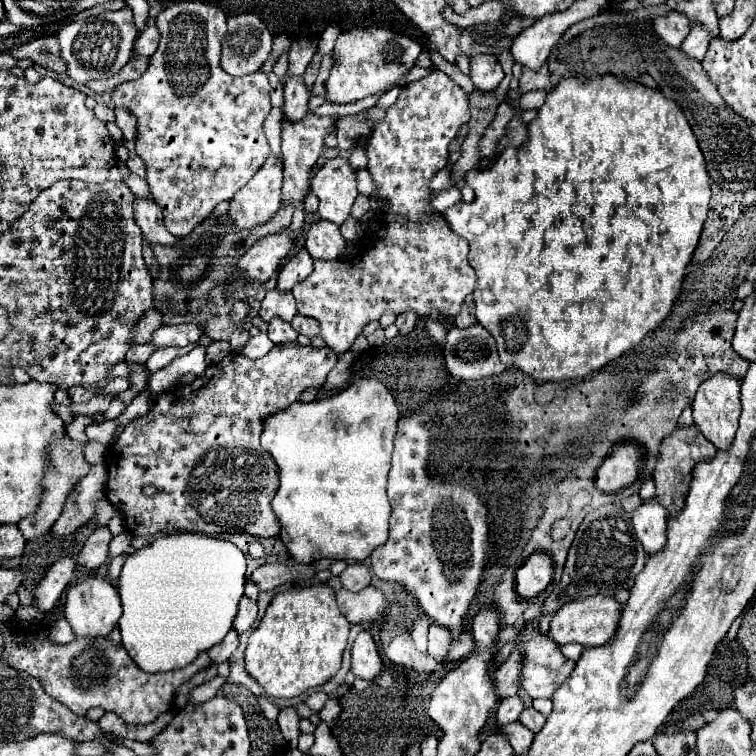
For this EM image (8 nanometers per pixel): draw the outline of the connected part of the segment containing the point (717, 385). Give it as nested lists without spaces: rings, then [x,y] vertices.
[[[719,374],[711,376],[711,380],[705,380],[697,396],[693,400],[693,422],[699,428],[699,432],[717,448],[717,450],[729,450],[735,438],[737,430],[737,420],[741,414],[741,404],[739,404],[739,392],[741,392],[741,380],[735,380],[733,376]]]

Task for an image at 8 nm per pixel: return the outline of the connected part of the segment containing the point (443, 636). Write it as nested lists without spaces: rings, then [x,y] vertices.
[[[433,624],[429,628],[429,654],[437,660],[437,662],[445,662],[445,656],[451,648],[451,634],[447,628]]]

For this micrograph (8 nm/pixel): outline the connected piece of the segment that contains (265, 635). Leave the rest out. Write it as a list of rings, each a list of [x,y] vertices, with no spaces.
[[[313,584],[281,592],[271,600],[263,620],[249,636],[249,644],[245,650],[245,670],[249,672],[251,678],[257,680],[257,684],[265,690],[267,696],[273,698],[301,696],[305,690],[317,688],[337,674],[337,670],[341,668],[343,650],[347,648],[349,626],[351,624],[341,616],[337,608],[335,592],[327,584]]]

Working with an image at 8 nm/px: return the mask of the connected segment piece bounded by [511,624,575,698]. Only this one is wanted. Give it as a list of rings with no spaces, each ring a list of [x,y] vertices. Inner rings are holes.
[[[523,624],[519,634],[515,636],[515,640],[511,642],[511,648],[515,650],[517,646],[521,646],[521,654],[523,654],[523,672],[521,672],[521,678],[519,678],[519,684],[521,688],[531,696],[531,698],[551,698],[553,692],[565,682],[565,678],[573,672],[575,668],[575,662],[567,660],[561,650],[559,650],[559,644],[541,634],[539,632],[539,626],[531,626],[531,624]]]

